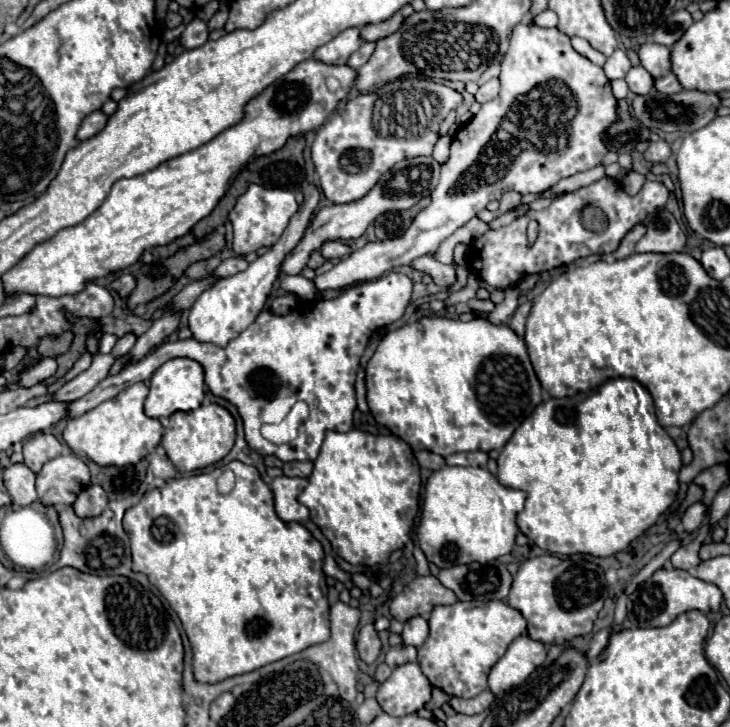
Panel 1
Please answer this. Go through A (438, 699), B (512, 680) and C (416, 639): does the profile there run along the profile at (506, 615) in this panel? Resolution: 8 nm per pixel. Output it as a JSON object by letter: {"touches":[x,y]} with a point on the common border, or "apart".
{"A":{"touches":[442,690]},"B":{"touches":[501,657]},"C":{"touches":[427,636]}}

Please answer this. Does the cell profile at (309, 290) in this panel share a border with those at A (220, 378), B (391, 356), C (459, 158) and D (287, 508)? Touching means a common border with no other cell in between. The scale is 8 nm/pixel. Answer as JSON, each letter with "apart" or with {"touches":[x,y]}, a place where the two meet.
{"A":{"touches":[311,300]},"B":"apart","C":{"touches":[316,286]},"D":"apart"}

